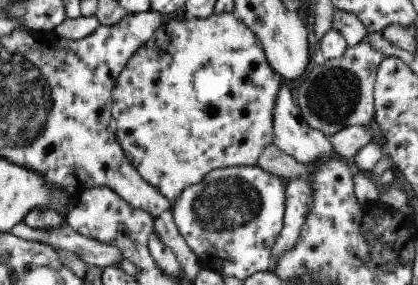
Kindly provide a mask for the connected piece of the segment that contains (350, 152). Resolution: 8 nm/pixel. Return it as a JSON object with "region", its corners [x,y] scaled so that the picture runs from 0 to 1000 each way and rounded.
{"region":[[[892,421],[888,449],[866,449],[866,442],[835,442],[821,449],[816,463],[797,470],[787,481],[789,502],[797,509],[799,540],[818,554],[818,561],[844,561],[868,512],[890,498],[888,460],[904,456],[900,428]]]}

